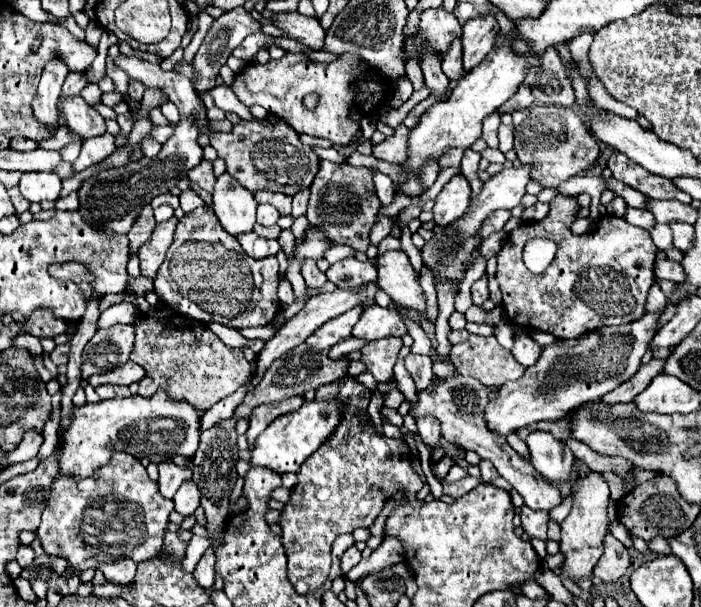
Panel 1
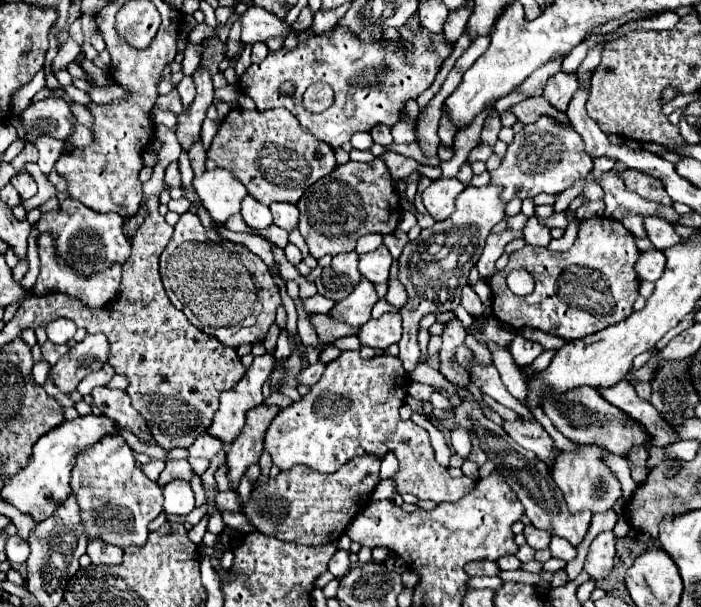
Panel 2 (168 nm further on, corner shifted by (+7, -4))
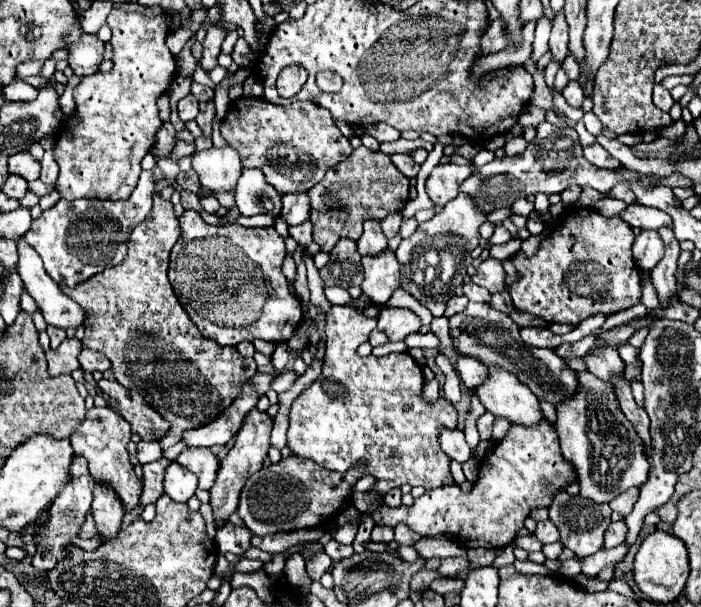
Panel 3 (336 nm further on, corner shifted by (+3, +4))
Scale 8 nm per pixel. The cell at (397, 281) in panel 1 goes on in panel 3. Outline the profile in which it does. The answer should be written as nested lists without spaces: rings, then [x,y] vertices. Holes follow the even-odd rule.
[[[366,220],[364,232],[358,240],[358,252],[362,256],[374,256],[376,252],[382,252],[388,246],[388,238],[382,232],[382,226],[378,220]]]

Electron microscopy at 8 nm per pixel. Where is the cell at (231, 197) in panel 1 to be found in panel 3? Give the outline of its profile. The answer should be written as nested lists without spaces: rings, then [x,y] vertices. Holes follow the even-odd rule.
[[[212,146],[208,150],[192,154],[192,168],[196,170],[202,186],[210,188],[212,192],[220,190],[232,192],[242,172],[242,162],[234,148]]]

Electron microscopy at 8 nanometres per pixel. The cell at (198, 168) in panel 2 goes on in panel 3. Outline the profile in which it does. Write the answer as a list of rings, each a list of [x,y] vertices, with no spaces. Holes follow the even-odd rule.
[[[208,100],[208,102],[200,102],[200,112],[196,116],[196,122],[198,126],[202,128],[204,136],[210,136],[212,134],[212,118],[214,118],[216,110],[214,110],[214,100]]]

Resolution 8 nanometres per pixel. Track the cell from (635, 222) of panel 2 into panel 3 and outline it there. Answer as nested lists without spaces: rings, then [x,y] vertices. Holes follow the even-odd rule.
[[[602,198],[594,208],[604,216],[620,216],[620,212],[626,208],[626,204],[612,200],[612,198]]]

